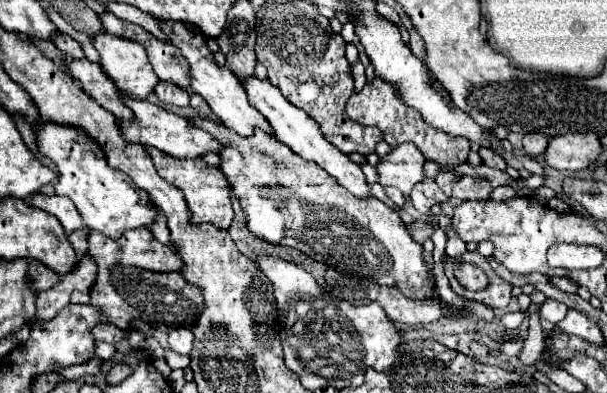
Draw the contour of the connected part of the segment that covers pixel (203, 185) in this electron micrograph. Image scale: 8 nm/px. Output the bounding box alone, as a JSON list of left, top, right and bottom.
[147,148,233,230]

